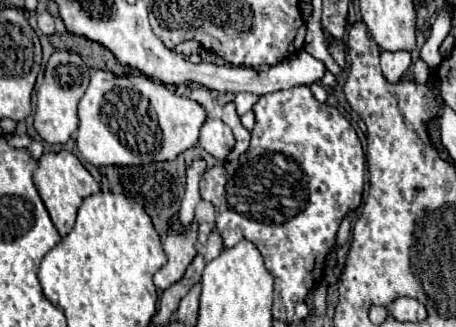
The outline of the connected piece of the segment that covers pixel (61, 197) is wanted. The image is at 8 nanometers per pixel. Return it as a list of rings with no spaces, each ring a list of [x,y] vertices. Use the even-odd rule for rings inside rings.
[[[59,151],[59,153],[43,153],[43,157],[39,159],[39,167],[33,173],[33,181],[35,187],[51,215],[53,225],[57,227],[59,235],[65,237],[73,225],[75,225],[75,217],[77,217],[77,209],[81,205],[81,201],[89,195],[99,193],[100,186],[97,181],[91,177],[91,173],[83,167],[83,163],[69,151]]]

